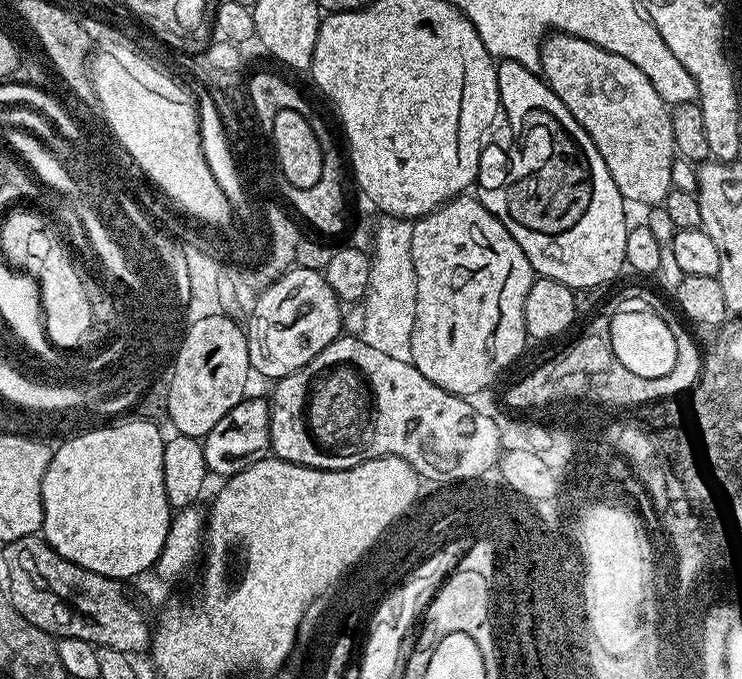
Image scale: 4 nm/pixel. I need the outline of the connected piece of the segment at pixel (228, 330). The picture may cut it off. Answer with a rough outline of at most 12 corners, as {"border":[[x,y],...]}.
{"border":[[228,314],[189,323],[166,381],[168,419],[207,436],[251,372]]}

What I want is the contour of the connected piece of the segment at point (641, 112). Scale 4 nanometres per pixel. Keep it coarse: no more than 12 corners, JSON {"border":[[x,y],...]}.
{"border":[[565,32],[542,79],[625,201],[663,205],[672,113],[622,54]]}

